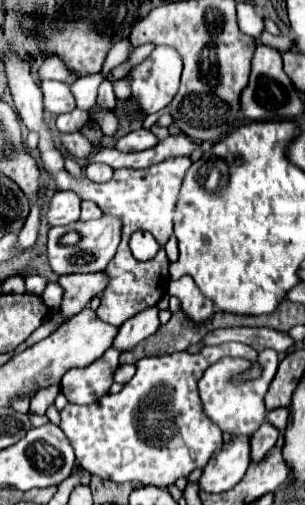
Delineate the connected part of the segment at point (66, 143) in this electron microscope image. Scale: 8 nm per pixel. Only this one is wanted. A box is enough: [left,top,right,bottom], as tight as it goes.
[60,133,91,159]

